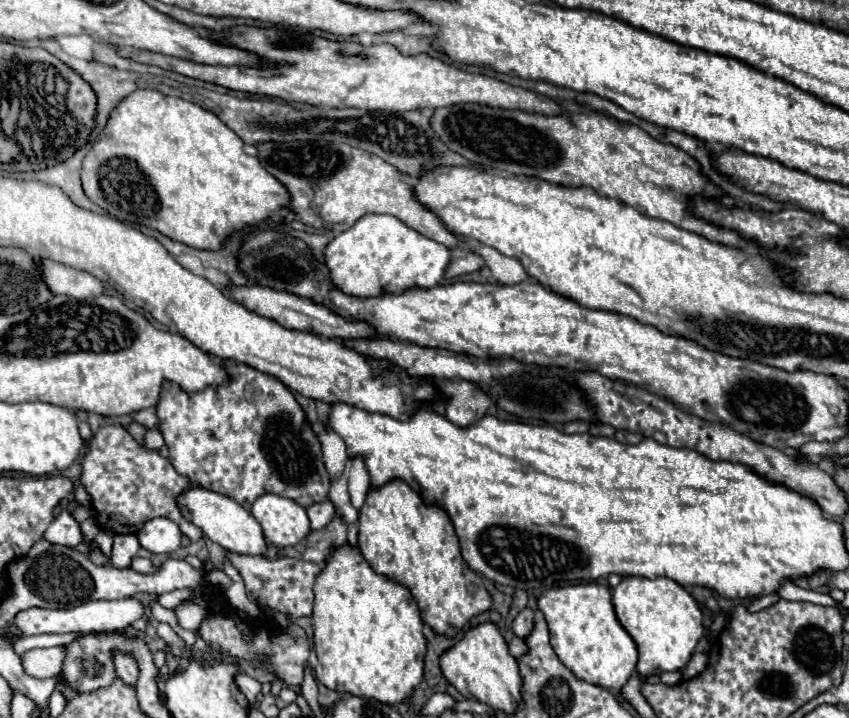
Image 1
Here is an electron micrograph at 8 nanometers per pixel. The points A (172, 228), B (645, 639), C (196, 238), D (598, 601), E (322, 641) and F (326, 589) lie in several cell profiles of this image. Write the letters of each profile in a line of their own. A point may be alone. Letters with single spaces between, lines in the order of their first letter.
A C
B
D
E F

